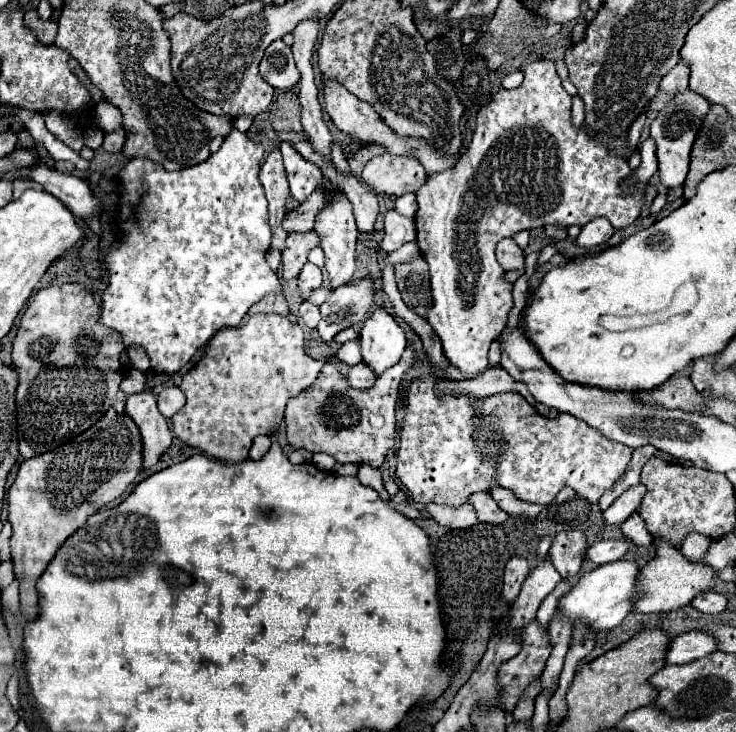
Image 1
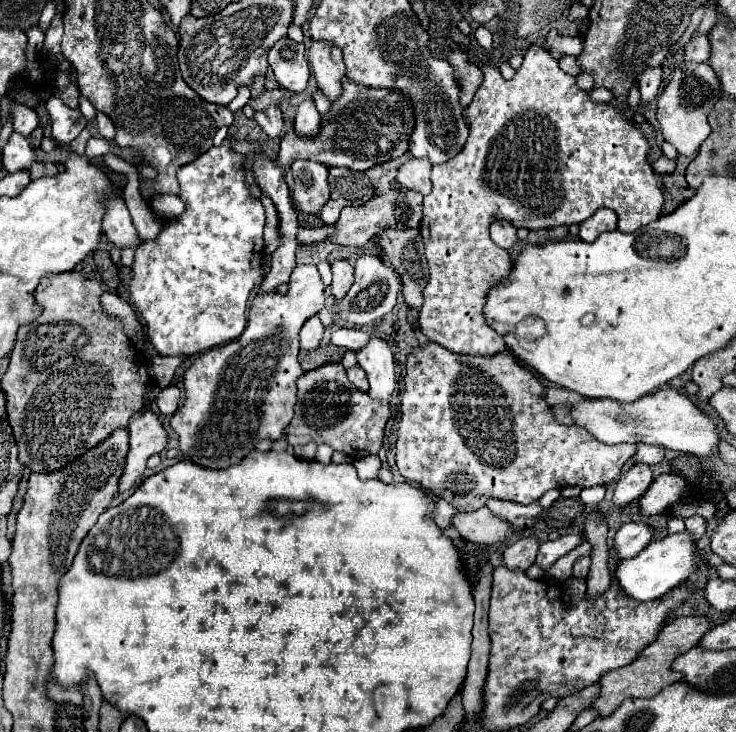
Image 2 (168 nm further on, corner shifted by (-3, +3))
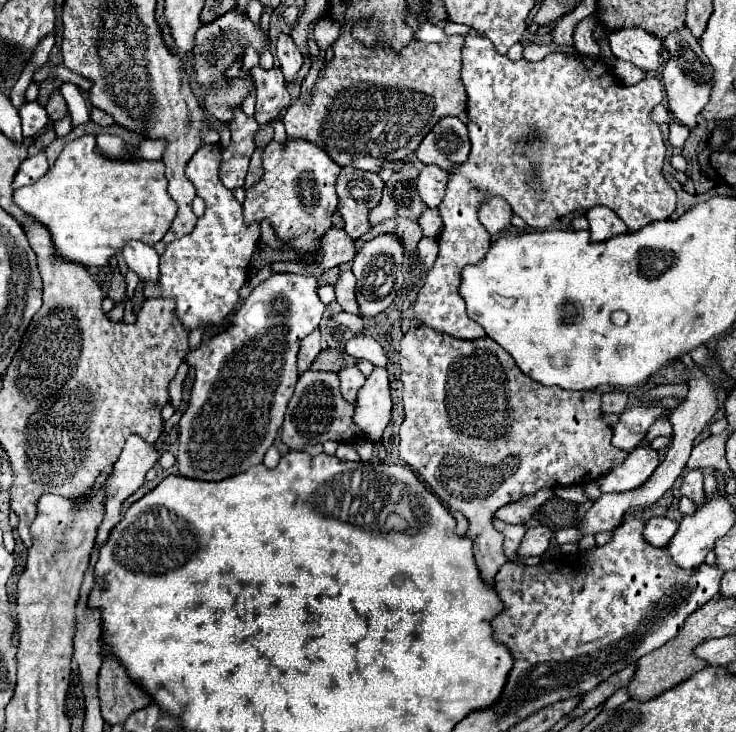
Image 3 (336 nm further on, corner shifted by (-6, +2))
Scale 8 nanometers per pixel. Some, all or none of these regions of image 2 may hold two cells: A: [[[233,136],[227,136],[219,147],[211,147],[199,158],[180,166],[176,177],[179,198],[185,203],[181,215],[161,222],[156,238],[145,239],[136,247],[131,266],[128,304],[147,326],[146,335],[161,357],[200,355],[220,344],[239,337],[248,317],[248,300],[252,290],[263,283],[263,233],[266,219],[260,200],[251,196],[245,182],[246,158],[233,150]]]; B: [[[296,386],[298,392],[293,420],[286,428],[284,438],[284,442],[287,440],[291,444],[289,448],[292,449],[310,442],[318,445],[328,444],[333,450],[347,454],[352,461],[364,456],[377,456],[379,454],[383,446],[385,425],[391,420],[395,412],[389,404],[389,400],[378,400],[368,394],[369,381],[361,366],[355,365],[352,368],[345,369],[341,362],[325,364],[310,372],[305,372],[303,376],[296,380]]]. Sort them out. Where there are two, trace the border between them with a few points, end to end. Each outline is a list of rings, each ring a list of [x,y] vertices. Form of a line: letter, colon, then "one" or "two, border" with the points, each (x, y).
A: one
B: two, border (346, 369), (345, 373), (348, 381), (355, 387), (367, 391)

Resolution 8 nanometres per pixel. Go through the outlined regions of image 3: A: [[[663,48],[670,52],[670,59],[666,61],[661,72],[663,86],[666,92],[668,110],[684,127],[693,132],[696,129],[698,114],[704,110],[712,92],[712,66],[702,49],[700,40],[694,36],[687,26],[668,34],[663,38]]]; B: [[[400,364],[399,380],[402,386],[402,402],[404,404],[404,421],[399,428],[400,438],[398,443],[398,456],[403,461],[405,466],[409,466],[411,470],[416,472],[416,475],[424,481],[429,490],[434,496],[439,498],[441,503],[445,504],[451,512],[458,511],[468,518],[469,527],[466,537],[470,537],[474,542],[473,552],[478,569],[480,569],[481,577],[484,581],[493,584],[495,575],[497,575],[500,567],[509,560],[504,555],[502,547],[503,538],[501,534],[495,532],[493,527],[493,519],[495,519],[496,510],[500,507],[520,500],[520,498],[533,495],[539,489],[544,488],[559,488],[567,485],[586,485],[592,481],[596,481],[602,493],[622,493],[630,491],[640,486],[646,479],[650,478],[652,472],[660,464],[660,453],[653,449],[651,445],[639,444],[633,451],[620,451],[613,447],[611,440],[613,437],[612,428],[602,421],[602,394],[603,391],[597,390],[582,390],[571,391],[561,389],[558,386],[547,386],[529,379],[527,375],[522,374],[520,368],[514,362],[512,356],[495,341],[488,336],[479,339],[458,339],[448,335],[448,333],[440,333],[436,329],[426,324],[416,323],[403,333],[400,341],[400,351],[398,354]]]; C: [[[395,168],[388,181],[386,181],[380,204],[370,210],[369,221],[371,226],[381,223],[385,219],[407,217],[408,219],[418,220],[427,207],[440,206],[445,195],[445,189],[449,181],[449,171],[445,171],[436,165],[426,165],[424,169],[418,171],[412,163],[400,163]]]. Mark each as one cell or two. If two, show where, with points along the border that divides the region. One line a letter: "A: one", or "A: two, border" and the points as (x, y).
A: one
B: two, border (627, 452), (619, 464), (594, 480)
C: two, border (420, 171), (417, 176), (416, 188), (421, 200), (427, 206)

